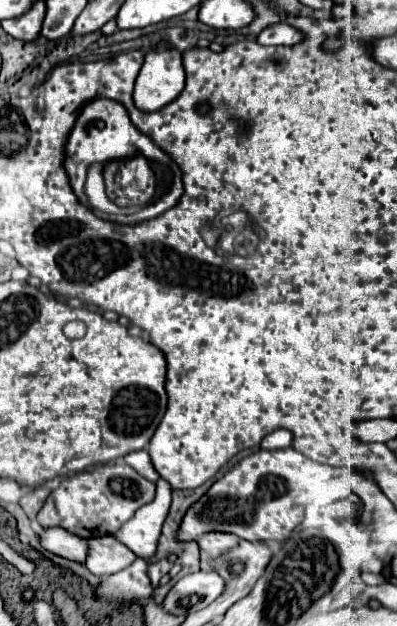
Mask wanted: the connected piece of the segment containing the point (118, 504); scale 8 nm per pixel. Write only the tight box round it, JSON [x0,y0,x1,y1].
[36,462,154,538]

